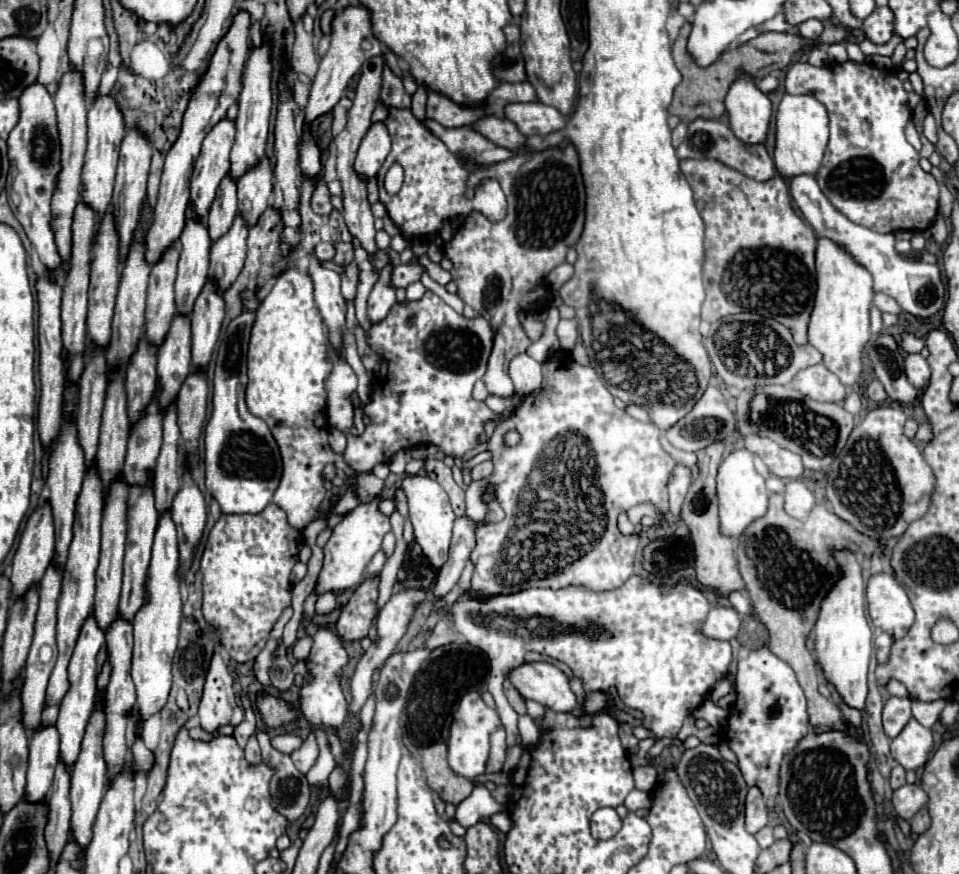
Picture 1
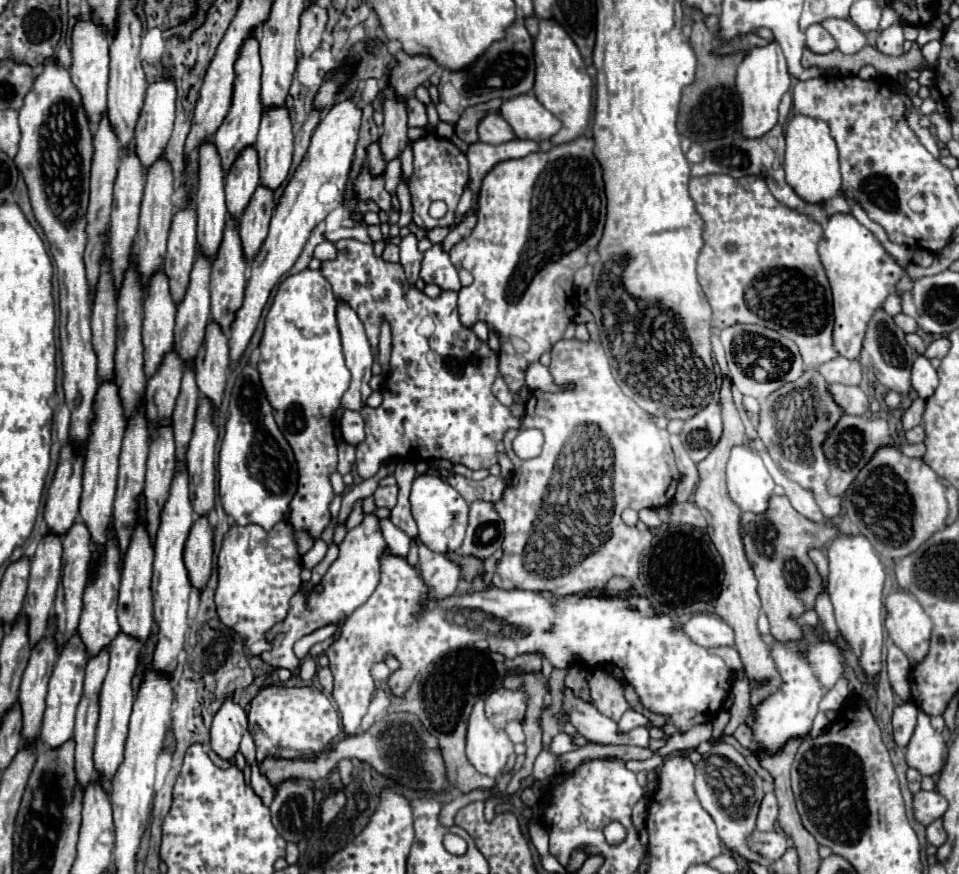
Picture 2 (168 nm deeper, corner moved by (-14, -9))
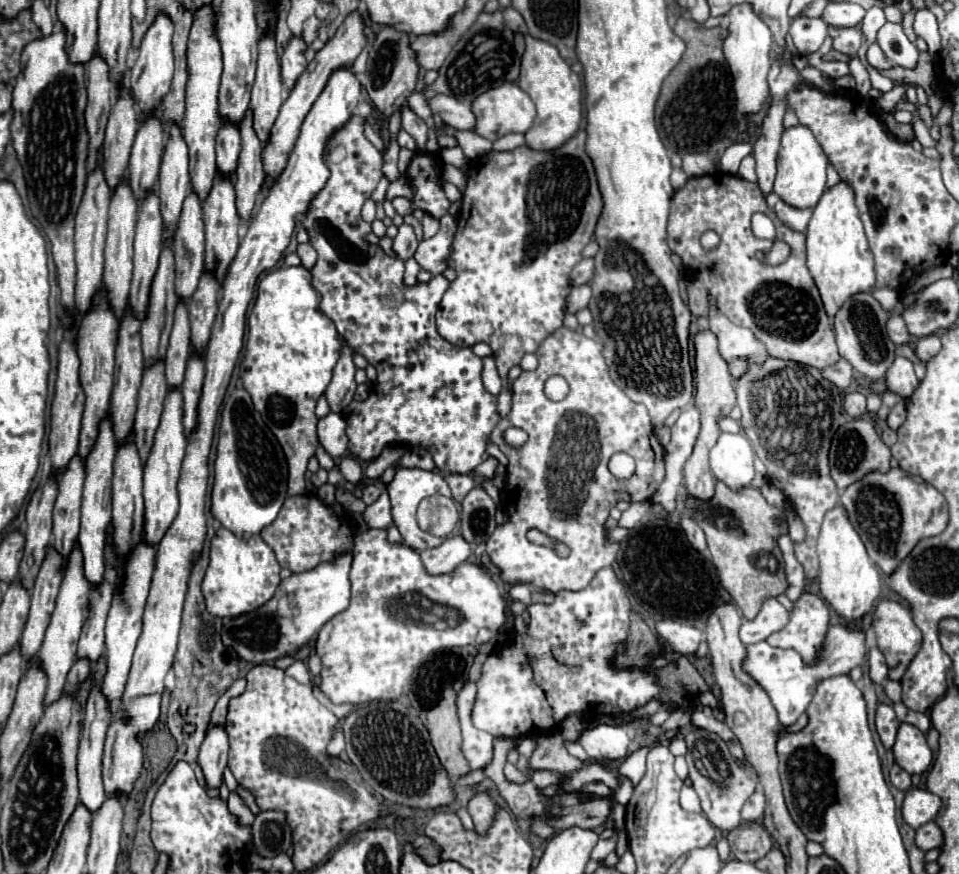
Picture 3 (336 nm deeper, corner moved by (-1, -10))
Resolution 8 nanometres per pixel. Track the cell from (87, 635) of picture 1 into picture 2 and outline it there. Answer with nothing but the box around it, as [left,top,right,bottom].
[78,534,120,658]

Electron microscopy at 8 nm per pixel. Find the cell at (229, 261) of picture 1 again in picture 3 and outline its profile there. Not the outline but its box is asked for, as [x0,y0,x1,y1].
[235,109,265,217]

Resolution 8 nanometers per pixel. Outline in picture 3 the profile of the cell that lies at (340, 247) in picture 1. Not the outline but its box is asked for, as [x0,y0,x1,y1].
[303,115,499,473]

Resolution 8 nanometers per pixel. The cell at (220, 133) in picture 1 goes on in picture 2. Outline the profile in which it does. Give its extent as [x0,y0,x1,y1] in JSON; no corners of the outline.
[214,38,262,174]

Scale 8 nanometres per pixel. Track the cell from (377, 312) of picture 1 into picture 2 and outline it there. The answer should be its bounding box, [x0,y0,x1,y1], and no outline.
[400,234,422,286]

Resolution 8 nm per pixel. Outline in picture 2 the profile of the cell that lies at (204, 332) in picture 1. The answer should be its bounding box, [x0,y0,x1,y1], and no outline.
[210,218,246,332]

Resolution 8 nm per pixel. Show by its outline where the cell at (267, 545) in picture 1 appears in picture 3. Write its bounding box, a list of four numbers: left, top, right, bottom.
[203,527,281,617]

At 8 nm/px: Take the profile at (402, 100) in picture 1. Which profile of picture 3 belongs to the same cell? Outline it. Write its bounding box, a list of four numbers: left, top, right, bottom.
[401,107,429,151]

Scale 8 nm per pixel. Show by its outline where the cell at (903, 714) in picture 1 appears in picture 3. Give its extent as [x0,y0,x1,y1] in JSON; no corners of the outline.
[875,703,899,749]

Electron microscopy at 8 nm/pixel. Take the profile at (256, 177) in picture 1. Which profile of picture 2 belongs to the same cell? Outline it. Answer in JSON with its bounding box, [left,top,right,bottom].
[254,108,292,188]

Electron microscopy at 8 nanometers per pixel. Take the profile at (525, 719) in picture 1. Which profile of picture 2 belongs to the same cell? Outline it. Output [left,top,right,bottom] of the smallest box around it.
[548,734,576,758]

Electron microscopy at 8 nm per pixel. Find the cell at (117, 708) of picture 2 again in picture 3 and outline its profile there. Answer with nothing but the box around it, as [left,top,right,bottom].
[103,539,157,701]

